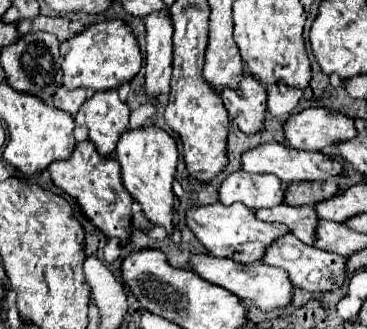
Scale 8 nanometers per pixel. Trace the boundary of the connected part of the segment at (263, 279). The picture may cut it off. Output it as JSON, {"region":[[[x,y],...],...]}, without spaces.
{"region":[[[195,254],[191,258],[191,270],[197,272],[201,278],[209,280],[211,284],[217,284],[225,290],[229,290],[231,294],[239,296],[243,302],[251,302],[253,306],[271,312],[277,308],[285,308],[293,302],[293,284],[287,276],[287,272],[283,272],[283,268],[273,268],[267,264],[235,264],[235,260],[219,260],[213,258],[211,254]]]}

